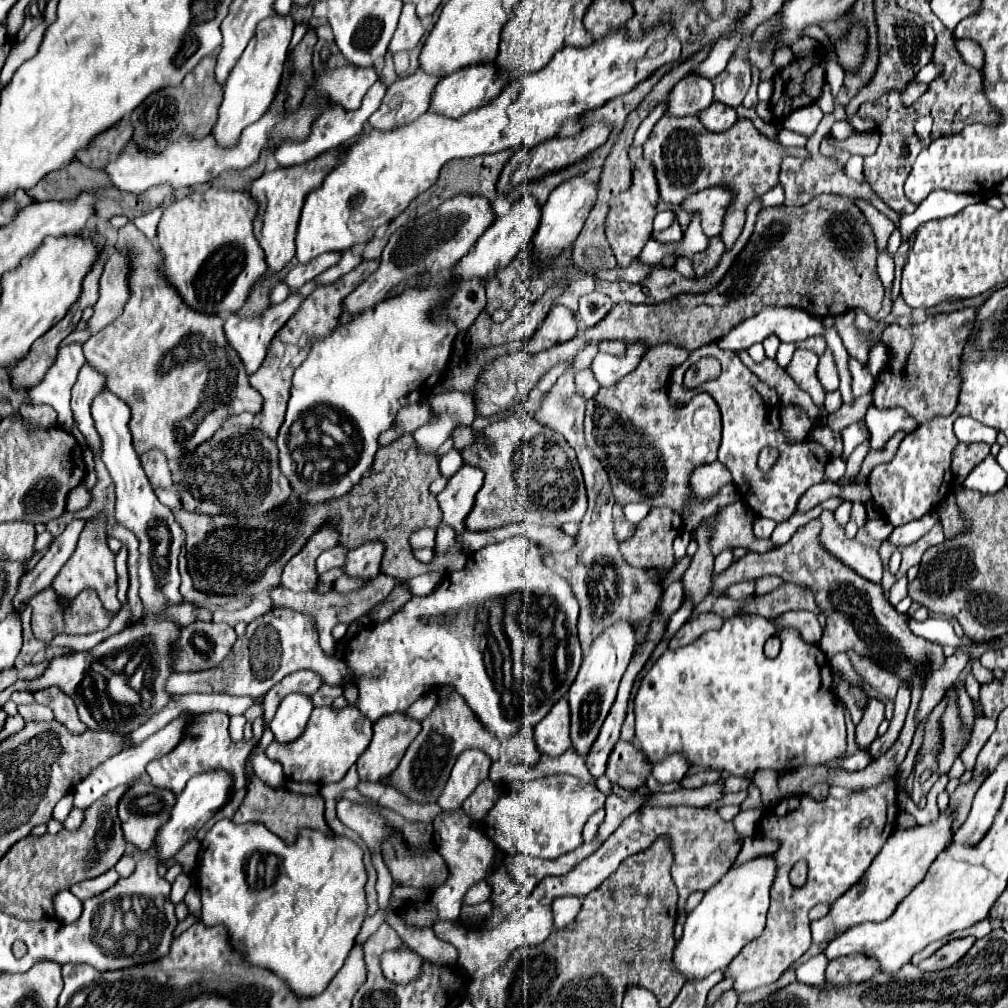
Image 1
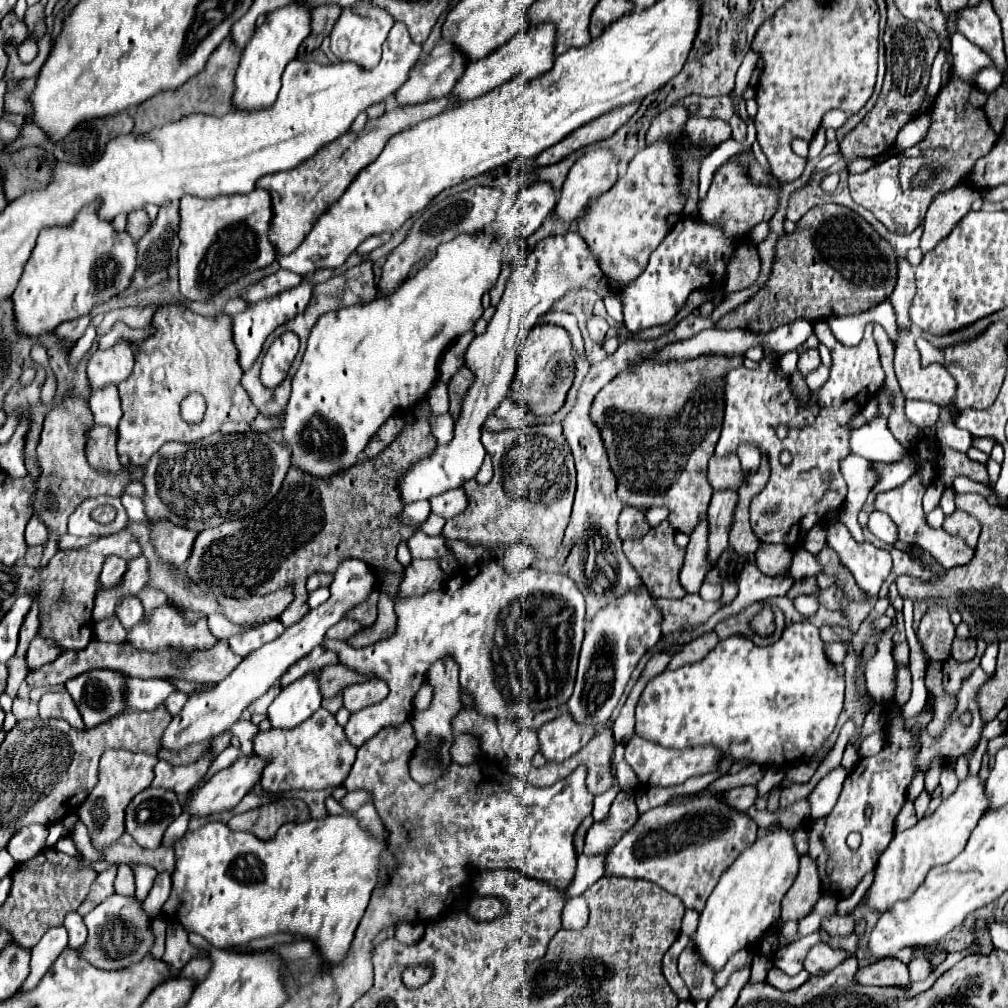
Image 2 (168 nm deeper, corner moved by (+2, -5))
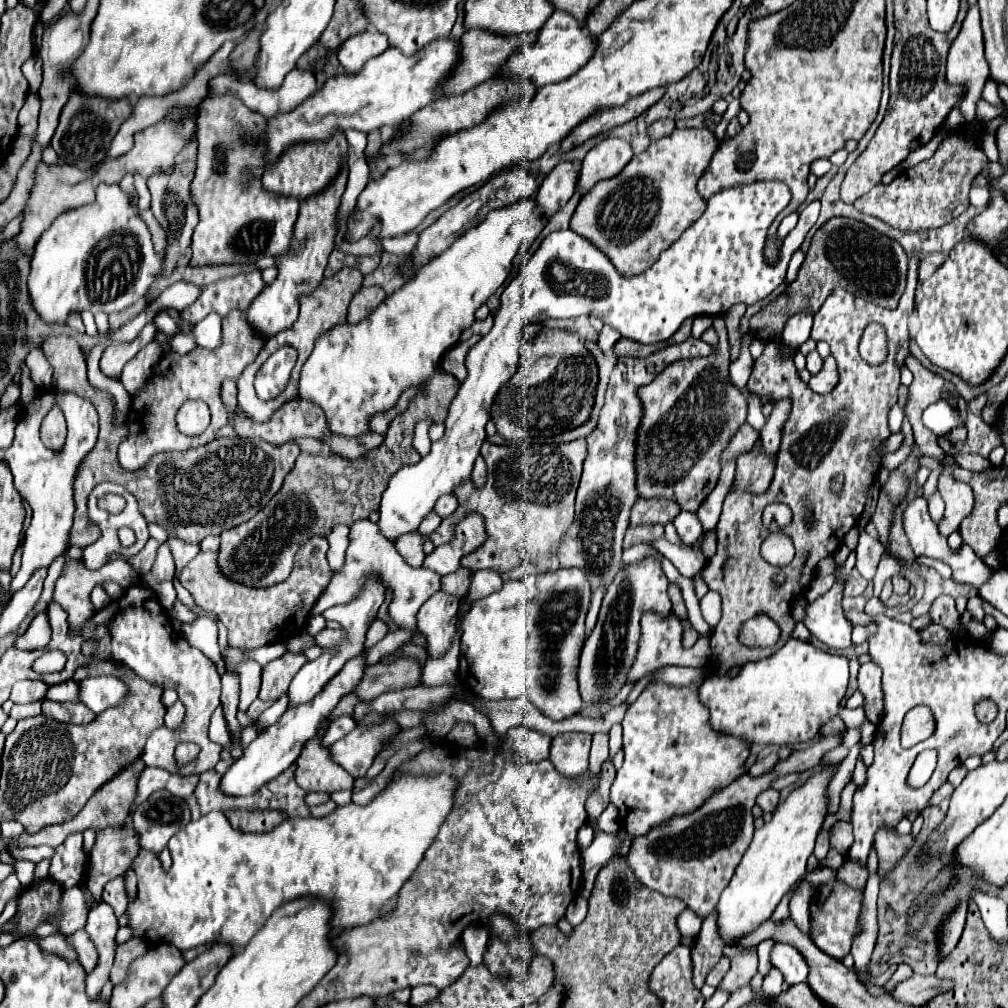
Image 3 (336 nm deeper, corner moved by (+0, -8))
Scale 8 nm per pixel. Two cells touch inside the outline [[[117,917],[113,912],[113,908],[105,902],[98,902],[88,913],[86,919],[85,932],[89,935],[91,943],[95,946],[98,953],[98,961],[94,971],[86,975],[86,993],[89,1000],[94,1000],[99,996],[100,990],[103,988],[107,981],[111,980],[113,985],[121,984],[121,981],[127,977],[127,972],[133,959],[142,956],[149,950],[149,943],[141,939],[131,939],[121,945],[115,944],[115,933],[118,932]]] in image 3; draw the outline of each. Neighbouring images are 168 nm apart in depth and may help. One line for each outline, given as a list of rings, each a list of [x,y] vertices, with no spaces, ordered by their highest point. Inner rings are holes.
[[[98,902],[88,913],[85,932],[98,953],[94,971],[86,975],[86,993],[89,1000],[99,996],[104,984],[110,980],[109,974],[116,951],[115,933],[118,932],[117,917],[113,908],[105,902]]]
[[[131,939],[116,947],[114,961],[110,970],[109,978],[113,985],[121,984],[127,977],[127,972],[133,959],[142,956],[149,950],[149,943],[141,939]]]

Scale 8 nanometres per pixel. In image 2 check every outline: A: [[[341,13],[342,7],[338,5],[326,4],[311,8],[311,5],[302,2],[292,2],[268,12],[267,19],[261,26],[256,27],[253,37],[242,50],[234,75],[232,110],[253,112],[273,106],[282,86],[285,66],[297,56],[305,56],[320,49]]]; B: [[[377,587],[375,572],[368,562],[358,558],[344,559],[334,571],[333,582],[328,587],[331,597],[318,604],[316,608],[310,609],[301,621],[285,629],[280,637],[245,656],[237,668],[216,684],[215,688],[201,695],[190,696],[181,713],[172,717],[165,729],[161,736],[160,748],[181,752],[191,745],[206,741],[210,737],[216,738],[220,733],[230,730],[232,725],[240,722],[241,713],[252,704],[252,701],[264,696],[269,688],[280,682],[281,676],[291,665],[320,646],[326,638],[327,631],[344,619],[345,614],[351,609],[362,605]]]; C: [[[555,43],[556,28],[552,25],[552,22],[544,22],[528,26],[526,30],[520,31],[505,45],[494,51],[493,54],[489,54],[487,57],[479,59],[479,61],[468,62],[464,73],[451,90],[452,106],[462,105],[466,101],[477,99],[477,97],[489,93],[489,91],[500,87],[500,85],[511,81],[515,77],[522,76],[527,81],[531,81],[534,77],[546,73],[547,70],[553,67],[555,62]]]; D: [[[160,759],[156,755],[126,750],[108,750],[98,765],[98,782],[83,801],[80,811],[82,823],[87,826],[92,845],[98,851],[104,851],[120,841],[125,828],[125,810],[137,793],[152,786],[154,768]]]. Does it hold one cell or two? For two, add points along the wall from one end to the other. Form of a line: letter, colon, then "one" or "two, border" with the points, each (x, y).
A: two, border (311, 8), (311, 28), (297, 49), (298, 55)
B: one
C: one
D: one

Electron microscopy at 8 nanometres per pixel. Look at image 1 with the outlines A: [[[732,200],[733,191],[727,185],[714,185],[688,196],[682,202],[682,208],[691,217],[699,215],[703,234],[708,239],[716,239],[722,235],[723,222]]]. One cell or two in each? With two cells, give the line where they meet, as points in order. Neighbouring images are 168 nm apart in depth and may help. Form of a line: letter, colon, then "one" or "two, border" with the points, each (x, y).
A: one

